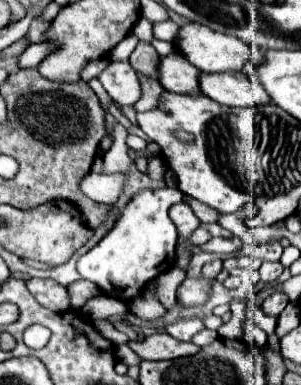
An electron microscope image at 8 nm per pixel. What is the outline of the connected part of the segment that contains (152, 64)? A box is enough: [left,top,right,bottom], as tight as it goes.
[130,42,160,79]

